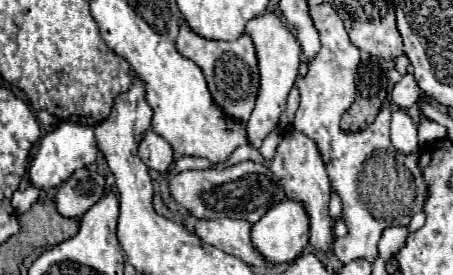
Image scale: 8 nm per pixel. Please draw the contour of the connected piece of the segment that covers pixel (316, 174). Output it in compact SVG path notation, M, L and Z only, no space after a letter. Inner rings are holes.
M290 129L286 131L284 139L280 141L278 149L276 149L276 155L274 159L264 159L260 155L258 149L254 149L252 145L242 145L238 147L230 159L226 163L210 163L208 159L198 159L198 157L182 157L174 163L174 167L170 169L168 175L176 175L180 171L186 171L186 169L224 169L226 165L236 165L240 161L258 161L258 163L264 163L264 167L268 167L276 177L280 177L282 185L284 185L284 191L286 191L286 197L288 199L296 199L300 203L304 203L306 211L308 211L308 217L310 217L310 245L322 253L332 253L332 241L334 241L334 235L332 235L332 219L328 215L328 201L330 201L330 181L328 181L328 173L326 173L326 167L322 163L322 157L320 157L320 151L316 147L316 143L312 139L308 139L304 133L296 131L296 129Z

